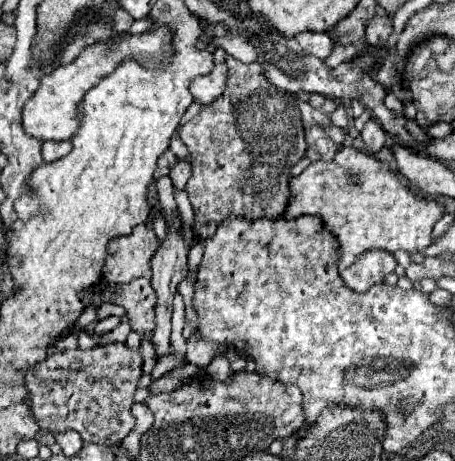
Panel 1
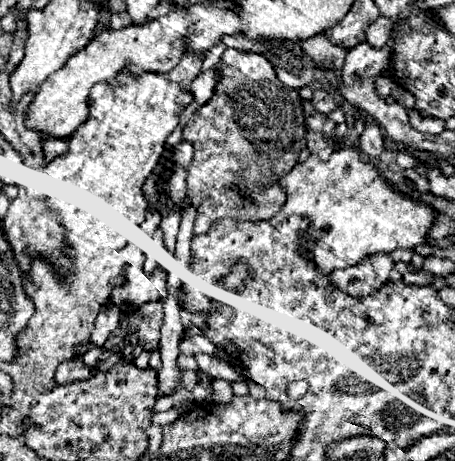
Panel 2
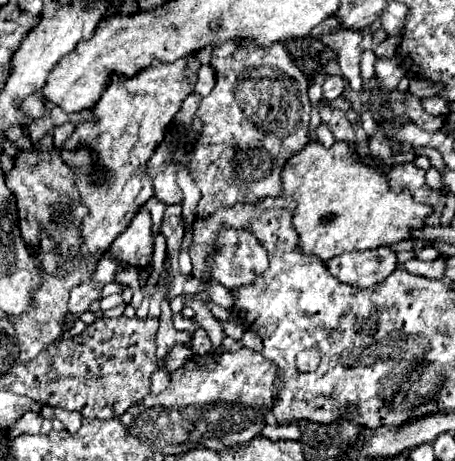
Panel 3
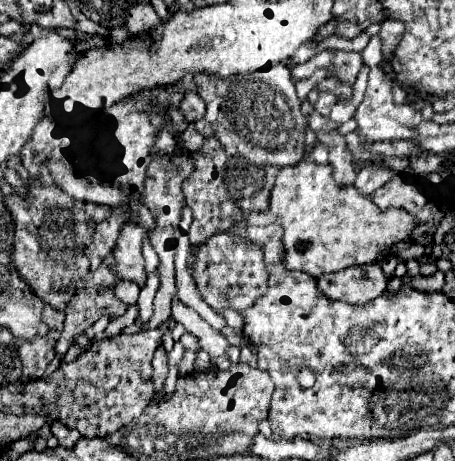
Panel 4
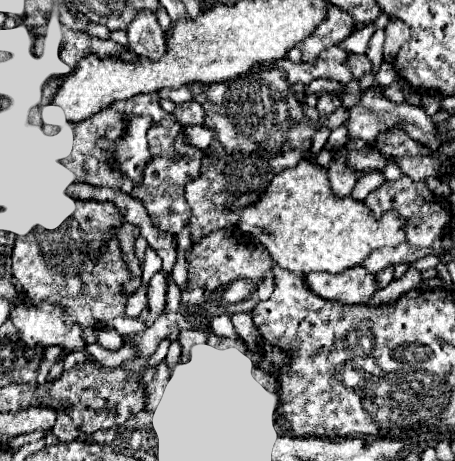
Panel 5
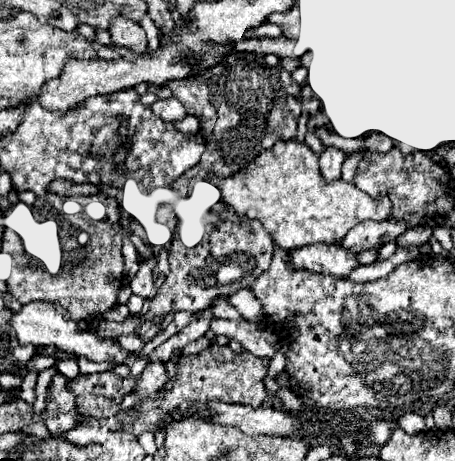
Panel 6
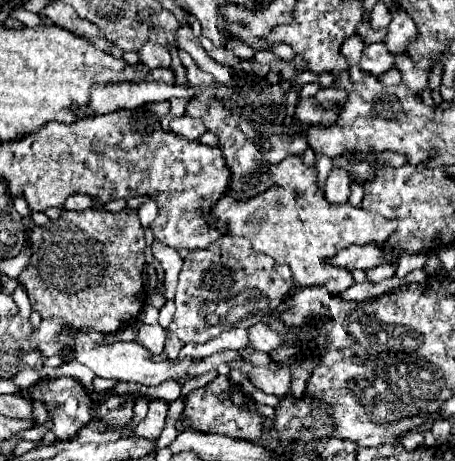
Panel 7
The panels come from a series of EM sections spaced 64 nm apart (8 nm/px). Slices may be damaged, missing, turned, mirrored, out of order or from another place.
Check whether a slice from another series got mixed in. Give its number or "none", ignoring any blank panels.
none

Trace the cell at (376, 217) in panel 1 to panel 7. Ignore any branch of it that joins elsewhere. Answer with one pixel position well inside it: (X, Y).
(290, 223)

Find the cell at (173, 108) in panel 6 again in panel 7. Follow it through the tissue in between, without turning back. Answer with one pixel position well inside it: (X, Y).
(187, 127)

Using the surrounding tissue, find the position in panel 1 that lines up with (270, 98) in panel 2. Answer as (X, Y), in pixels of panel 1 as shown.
(269, 102)

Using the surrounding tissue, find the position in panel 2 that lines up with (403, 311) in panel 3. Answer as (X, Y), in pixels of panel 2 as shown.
(399, 325)

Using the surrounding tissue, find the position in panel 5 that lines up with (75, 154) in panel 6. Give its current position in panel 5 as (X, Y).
(91, 158)

